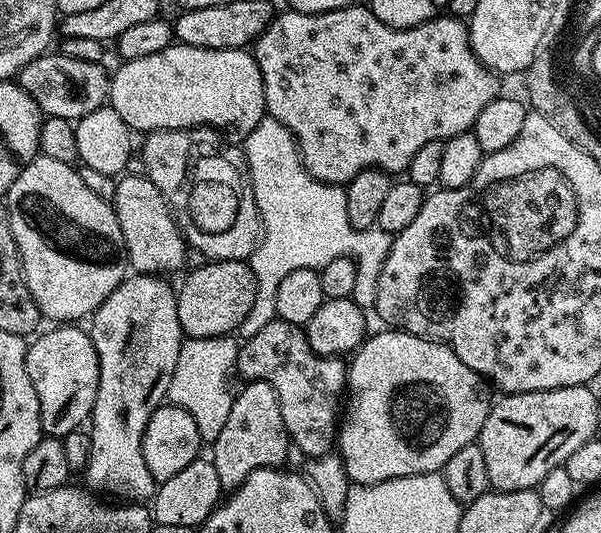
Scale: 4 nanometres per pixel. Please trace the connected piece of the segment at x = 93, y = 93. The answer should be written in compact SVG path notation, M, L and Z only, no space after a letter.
M48 51L33 59L17 75L17 83L37 103L40 113L57 119L80 121L89 111L104 108L109 101L109 73L100 62L69 59L62 51Z

